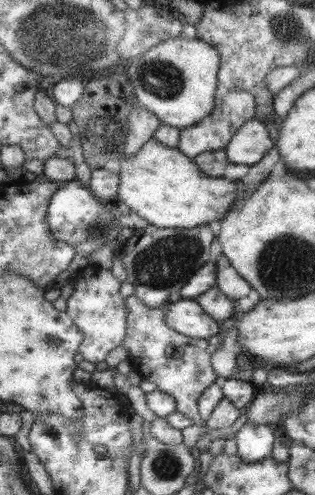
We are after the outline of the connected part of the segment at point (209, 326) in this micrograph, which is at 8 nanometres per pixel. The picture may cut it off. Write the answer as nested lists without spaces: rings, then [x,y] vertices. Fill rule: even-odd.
[[[172,299],[166,313],[166,324],[190,338],[209,339],[220,332],[218,321],[206,314],[195,299]]]

